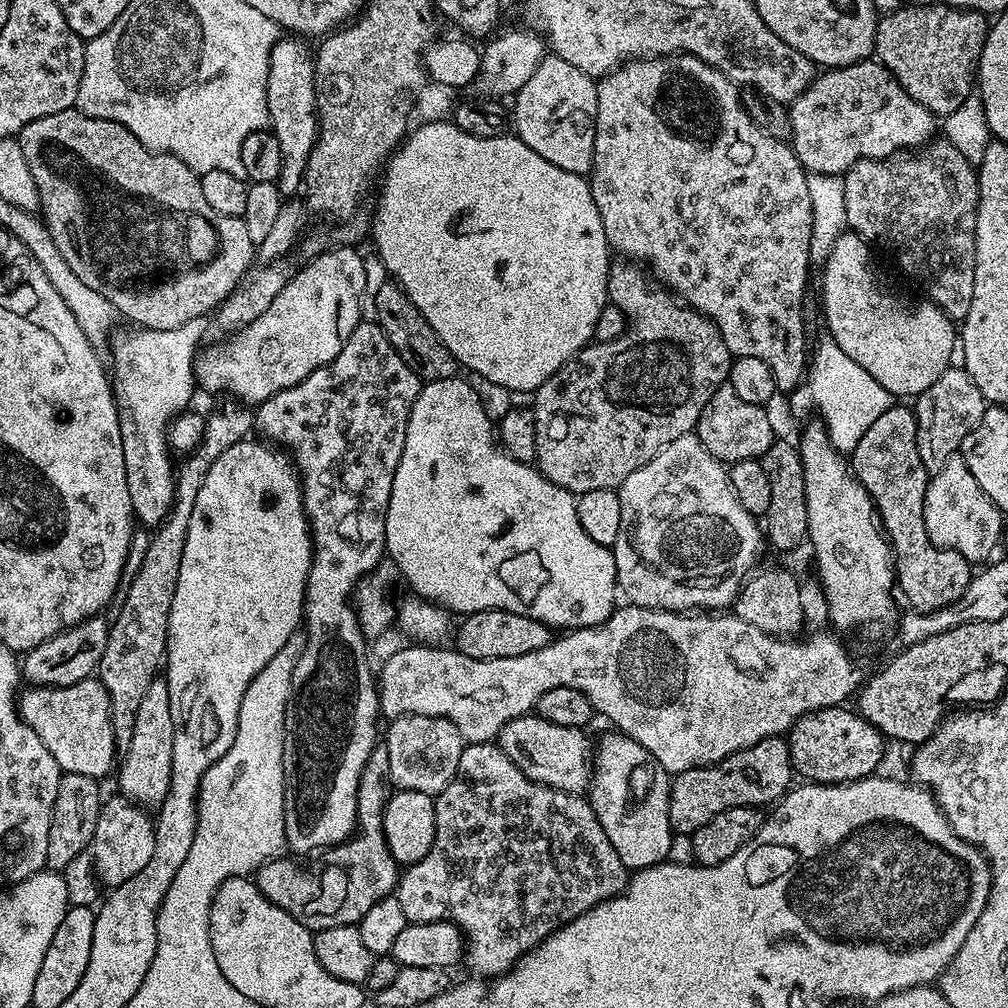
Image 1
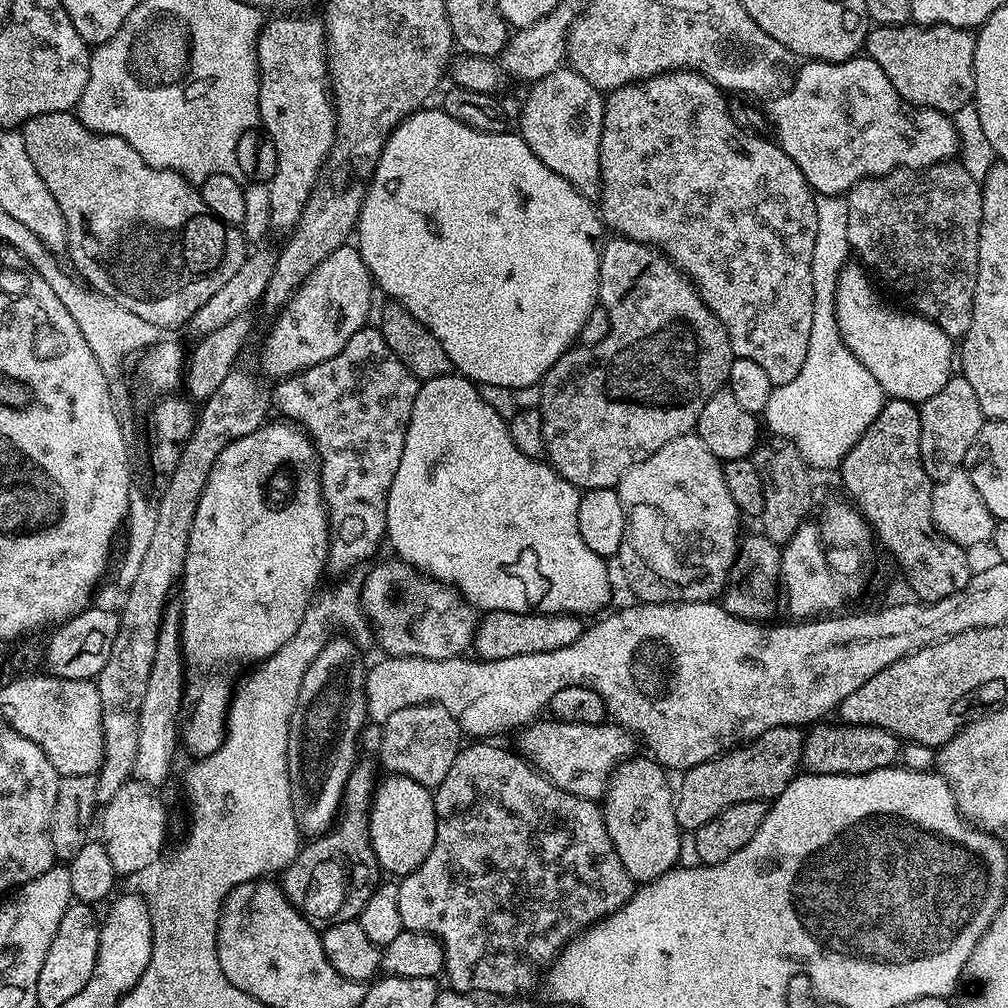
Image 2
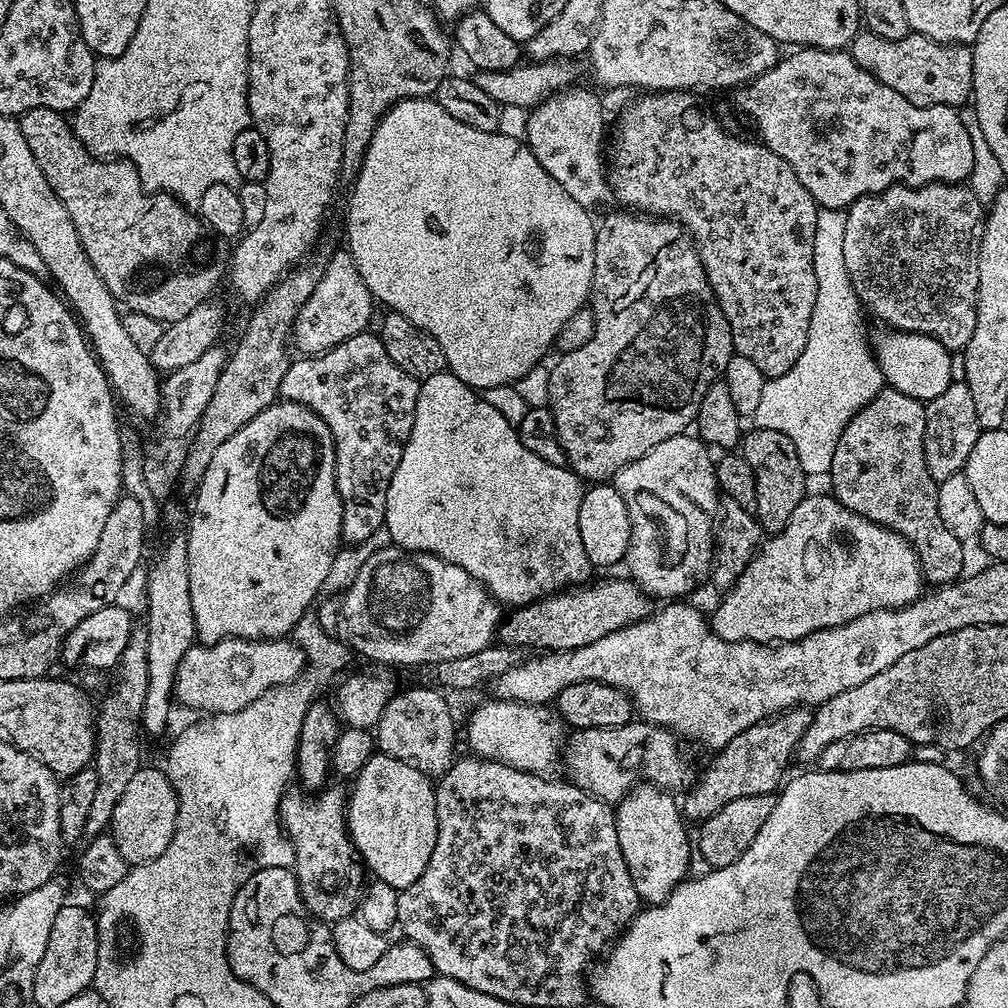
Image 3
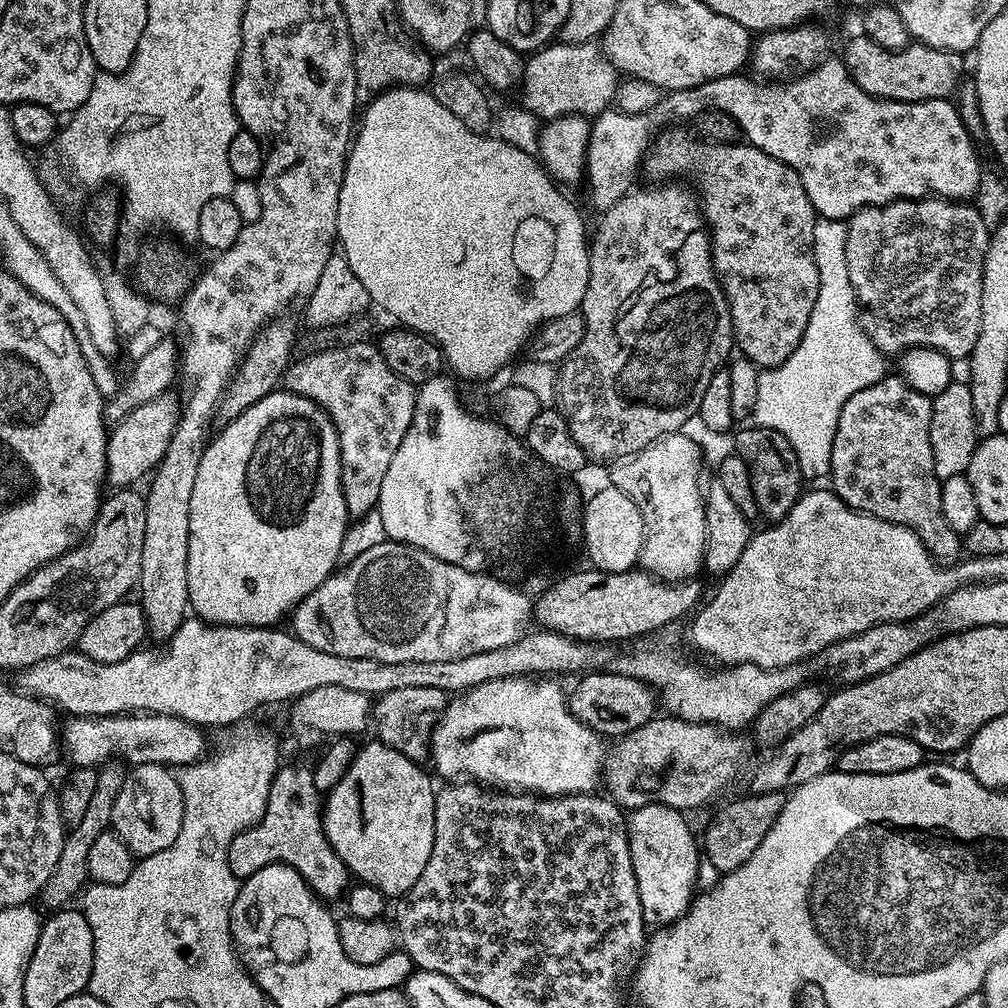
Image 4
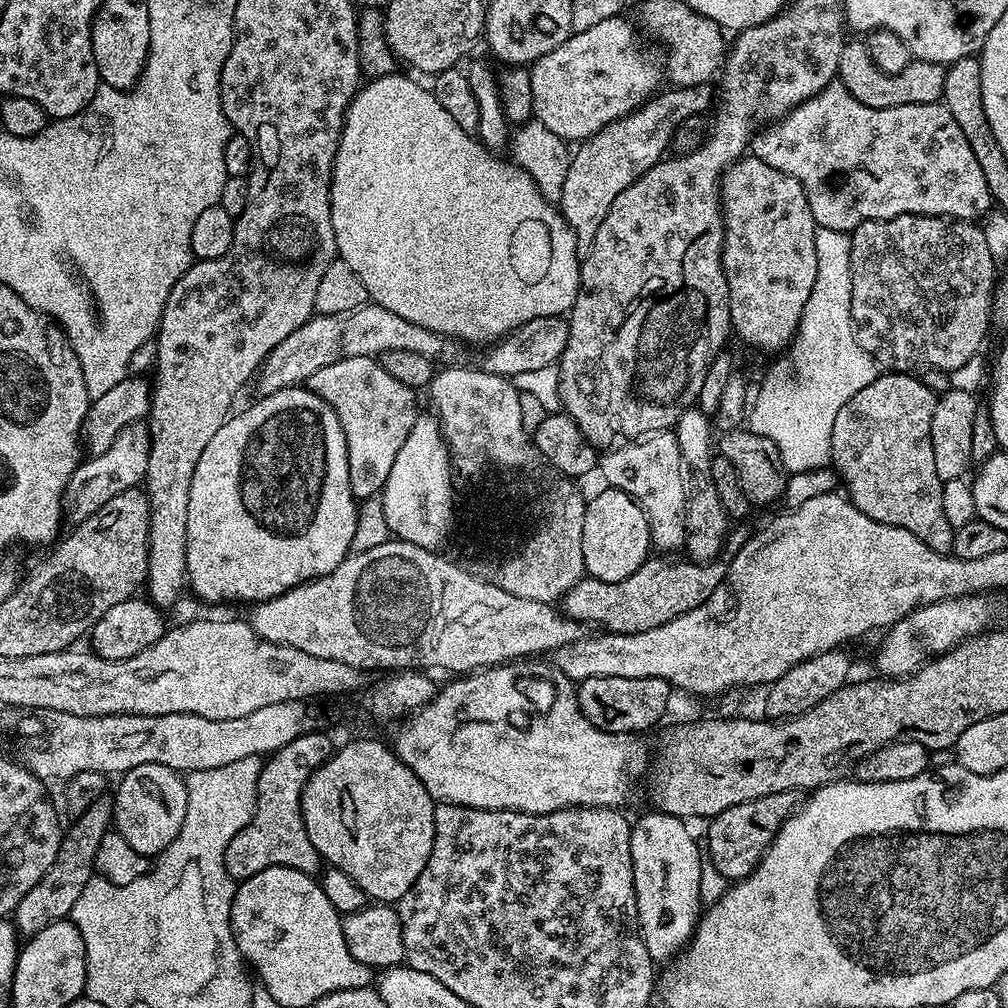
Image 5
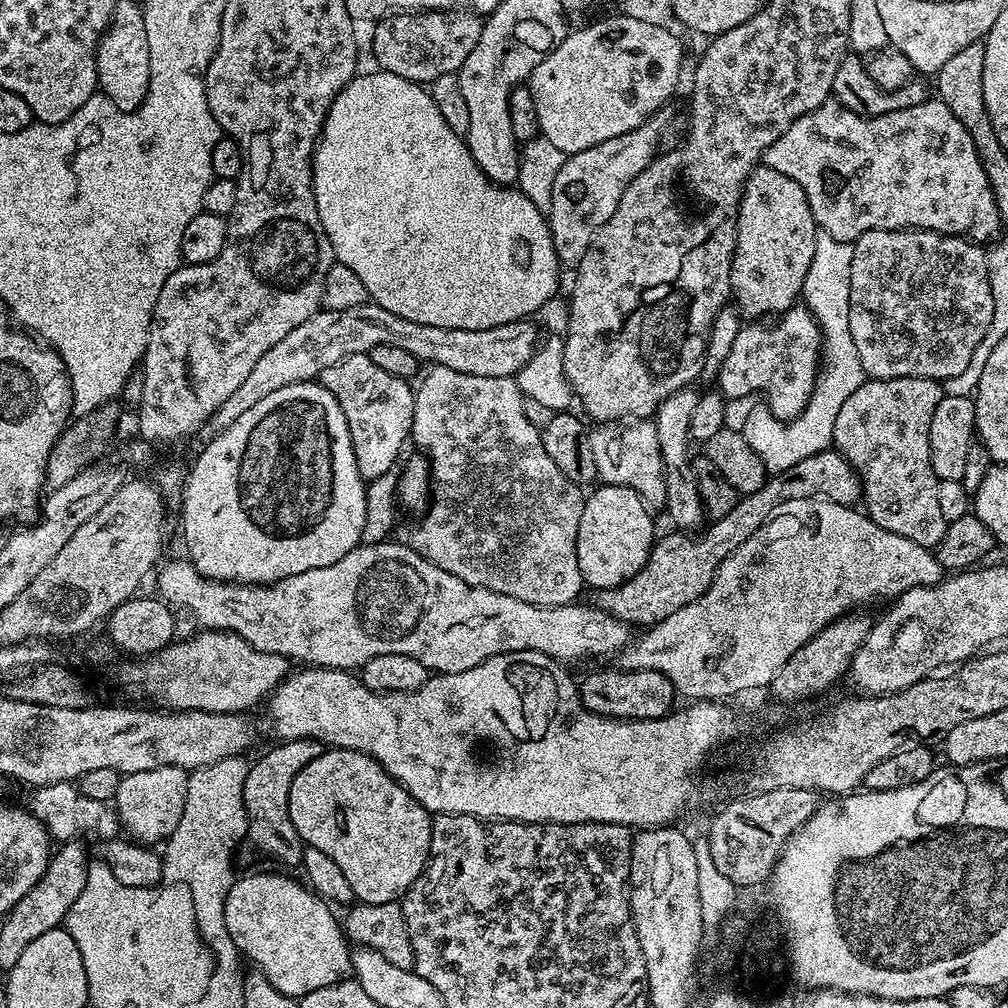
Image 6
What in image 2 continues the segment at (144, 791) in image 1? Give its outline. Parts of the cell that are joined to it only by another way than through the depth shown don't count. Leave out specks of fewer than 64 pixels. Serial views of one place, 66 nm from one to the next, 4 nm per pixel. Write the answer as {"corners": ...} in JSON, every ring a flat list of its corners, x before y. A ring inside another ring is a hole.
{"corners":[[168,606,160,619,154,660,150,662,150,678,146,682,146,695,142,701,142,714,138,714,138,754,134,757,132,774,143,784,161,786,172,772,172,751,178,748,178,717,182,712,185,687,186,665,180,651,180,609]]}

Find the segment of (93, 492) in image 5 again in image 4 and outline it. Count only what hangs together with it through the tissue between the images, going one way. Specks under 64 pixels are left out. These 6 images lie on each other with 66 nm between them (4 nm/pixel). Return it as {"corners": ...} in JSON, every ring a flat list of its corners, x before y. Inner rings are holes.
{"corners":[[165,394,150,403,138,406,126,414,108,433,108,449,105,450,106,484,109,489,119,490,136,486,140,479,147,477,166,454,170,438,176,429,178,404]]}

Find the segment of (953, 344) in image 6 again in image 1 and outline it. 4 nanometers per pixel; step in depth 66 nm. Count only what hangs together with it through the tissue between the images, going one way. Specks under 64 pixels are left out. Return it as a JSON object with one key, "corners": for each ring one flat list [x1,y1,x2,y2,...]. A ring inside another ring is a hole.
{"corners":[[936,138,931,142,915,149,901,150,895,156,888,156,885,160,859,160,843,173,844,189,846,190,846,218,848,228,858,233,869,242,881,240,890,251,896,255,896,264,908,276,913,276,924,287,924,292,931,303,937,304,948,319,953,322,963,322,970,310,970,298,974,298,974,266,976,265,976,211,978,210,978,172,974,165,956,150,951,142]]}

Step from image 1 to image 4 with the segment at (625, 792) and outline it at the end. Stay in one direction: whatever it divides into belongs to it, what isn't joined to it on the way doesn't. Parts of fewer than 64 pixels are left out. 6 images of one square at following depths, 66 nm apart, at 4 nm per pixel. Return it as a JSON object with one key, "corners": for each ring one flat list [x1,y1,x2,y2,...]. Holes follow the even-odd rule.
{"corners":[[647,804,635,809,627,817,628,841,630,842,630,862,634,866,634,878,638,886,638,898,642,902,644,923,648,926,667,926,675,922,694,899,697,891,696,875,702,855,698,847,698,836,692,833,690,825,684,821,685,813,665,804]]}

